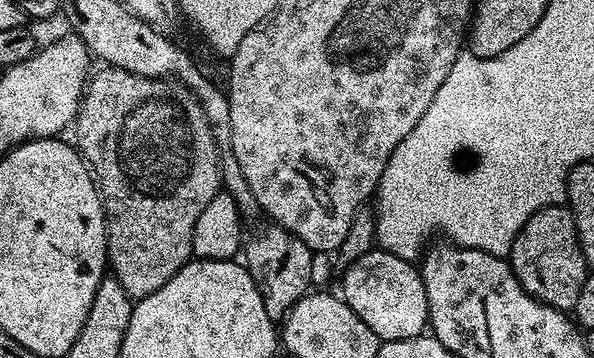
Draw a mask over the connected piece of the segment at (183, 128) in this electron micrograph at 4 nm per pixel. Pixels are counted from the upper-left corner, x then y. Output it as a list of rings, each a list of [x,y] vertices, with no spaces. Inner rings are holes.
[[[110,65],[96,70],[90,76],[86,91],[83,92],[83,102],[79,104],[79,113],[75,117],[73,143],[81,152],[84,163],[91,169],[92,176],[99,189],[99,198],[103,200],[103,214],[107,220],[107,262],[110,274],[117,281],[121,281],[121,289],[133,301],[149,297],[149,293],[157,293],[165,281],[169,281],[192,258],[193,229],[197,225],[197,217],[205,210],[205,205],[217,197],[217,193],[223,186],[222,165],[220,163],[220,147],[214,139],[214,131],[210,121],[205,115],[198,97],[194,95],[184,84],[176,82],[173,78],[157,78],[151,76],[139,76],[137,73],[129,73],[120,67]]]

